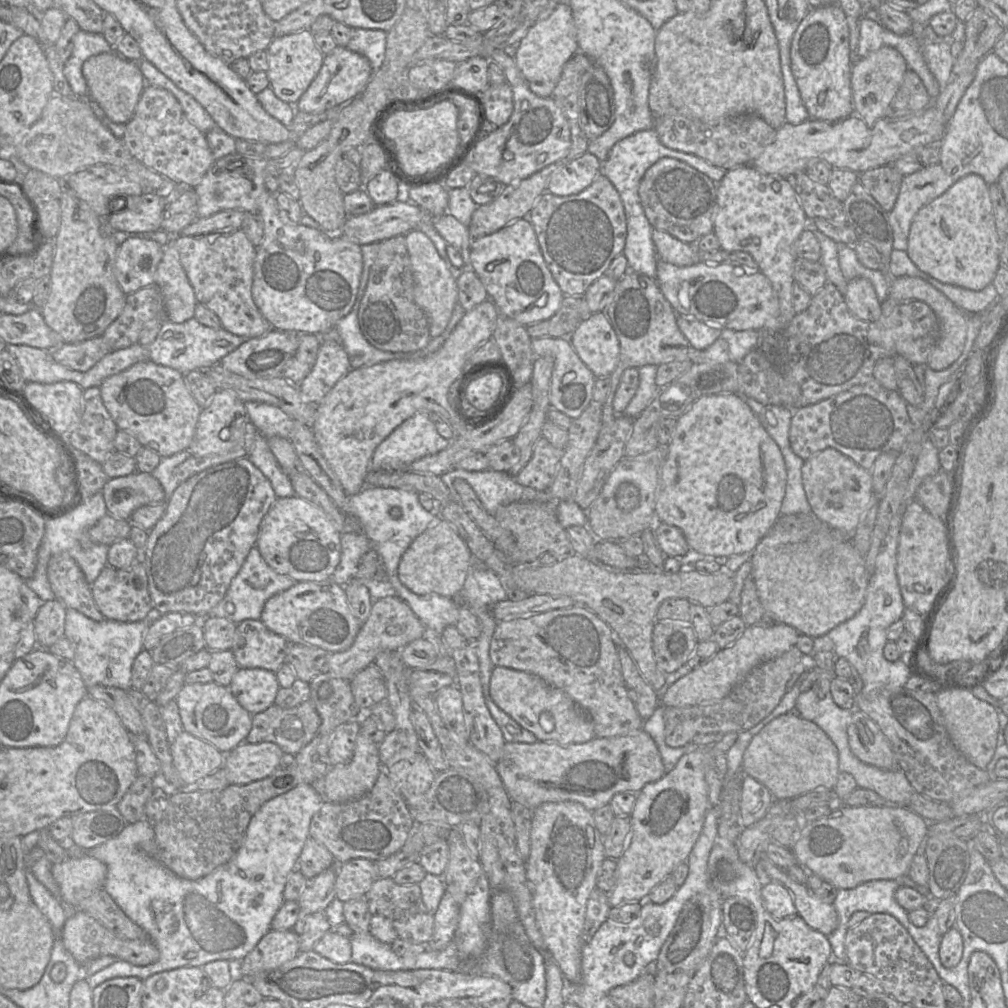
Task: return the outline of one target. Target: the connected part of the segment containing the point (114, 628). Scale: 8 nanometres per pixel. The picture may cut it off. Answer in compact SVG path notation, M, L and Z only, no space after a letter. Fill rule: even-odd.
M67 608L65 617L64 636L76 644L74 659L71 661L78 670L86 688L94 685L119 688L124 691L131 687L131 668L137 655L144 649L144 636L151 623L161 613L153 611L151 616L137 622L120 622L104 619L95 621L74 608Z

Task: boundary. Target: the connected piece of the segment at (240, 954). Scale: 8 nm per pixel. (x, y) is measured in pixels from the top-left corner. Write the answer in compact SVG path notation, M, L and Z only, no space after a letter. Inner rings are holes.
M299 784L270 799L251 818L242 845L232 860L194 881L179 878L159 861L153 823L145 819L126 824L116 837L90 850L77 847L64 850L52 838L48 828L40 829L37 846L43 850L45 856L35 862L30 869L33 876L60 900L59 886L52 875L52 865L82 855L98 859L107 867L103 889L156 945L159 959L147 966L134 966L113 956L103 956L82 966L82 975L87 979L91 989L114 978L137 977L144 981L154 974L180 967L202 968L207 963L217 960L241 962L271 929L271 922L284 902L283 892L287 878L297 869L302 848L309 837L311 819L324 801L327 800L311 784ZM189 952L195 952L196 956L187 959L185 956Z

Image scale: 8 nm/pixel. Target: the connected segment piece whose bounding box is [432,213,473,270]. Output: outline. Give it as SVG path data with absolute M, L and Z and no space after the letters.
M445 213L434 219L434 228L447 244L453 246L461 255L463 260L462 269L472 270L470 261L470 246L472 238L469 234L468 227L460 223L449 213Z

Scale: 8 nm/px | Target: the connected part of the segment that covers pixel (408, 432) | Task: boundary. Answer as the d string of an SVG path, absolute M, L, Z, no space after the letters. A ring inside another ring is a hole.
M418 412L396 427L375 449L370 469L388 471L410 470L409 466L415 460L445 449L450 441L439 435L435 425L429 419L428 413Z

